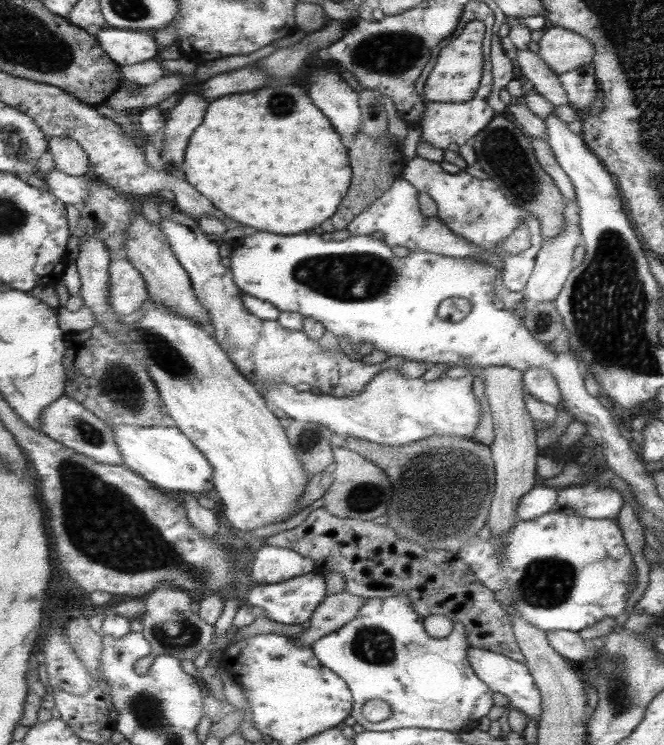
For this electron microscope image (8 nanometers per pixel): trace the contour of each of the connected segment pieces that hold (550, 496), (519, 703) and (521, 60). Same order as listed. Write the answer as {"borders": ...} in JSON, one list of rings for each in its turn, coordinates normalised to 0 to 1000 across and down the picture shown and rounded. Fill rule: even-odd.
{"borders":[[[[807,652],[786,667],[783,695],[801,698],[830,689],[840,678],[842,660],[834,654]]],[[[708,868],[705,883],[708,883],[708,889],[711,889],[714,899],[723,910],[732,914],[745,929],[755,929],[765,934],[767,949],[783,950],[798,961],[798,966],[809,965],[813,969],[816,960],[819,960],[819,932],[816,932],[806,906],[801,905],[800,895],[794,890],[729,868]]],[[[779,64],[782,91],[786,98],[803,110],[806,119],[813,122],[831,137],[837,144],[857,140],[855,126],[842,106],[842,101],[831,93],[831,87],[825,86],[812,70],[786,67]]]]}

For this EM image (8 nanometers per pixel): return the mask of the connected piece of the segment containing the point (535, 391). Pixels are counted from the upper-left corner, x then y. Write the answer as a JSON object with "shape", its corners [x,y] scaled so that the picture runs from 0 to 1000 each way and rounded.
{"shape":[[[807,494],[791,502],[791,514],[794,528],[822,542],[837,545],[840,550],[843,549],[840,542],[843,542],[848,529],[842,523],[834,502],[830,502],[824,495]]]}

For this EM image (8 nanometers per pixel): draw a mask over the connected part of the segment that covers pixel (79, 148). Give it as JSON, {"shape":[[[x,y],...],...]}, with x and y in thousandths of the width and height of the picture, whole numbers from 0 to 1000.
{"shape":[[[81,183],[77,188],[78,207],[87,228],[105,236],[127,236],[140,231],[140,220],[133,204],[117,188],[96,183]]]}

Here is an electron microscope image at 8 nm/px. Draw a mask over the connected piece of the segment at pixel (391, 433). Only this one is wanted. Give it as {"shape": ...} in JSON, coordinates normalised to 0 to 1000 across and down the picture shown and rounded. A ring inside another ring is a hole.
{"shape":[[[599,497],[574,501],[545,529],[508,533],[473,523],[452,526],[446,517],[419,514],[396,525],[414,549],[428,550],[440,564],[485,568],[509,584],[530,585],[581,596],[614,599],[657,585],[712,587],[723,572],[726,545],[714,530],[714,505],[670,507],[642,513],[639,507],[614,509]]]}

